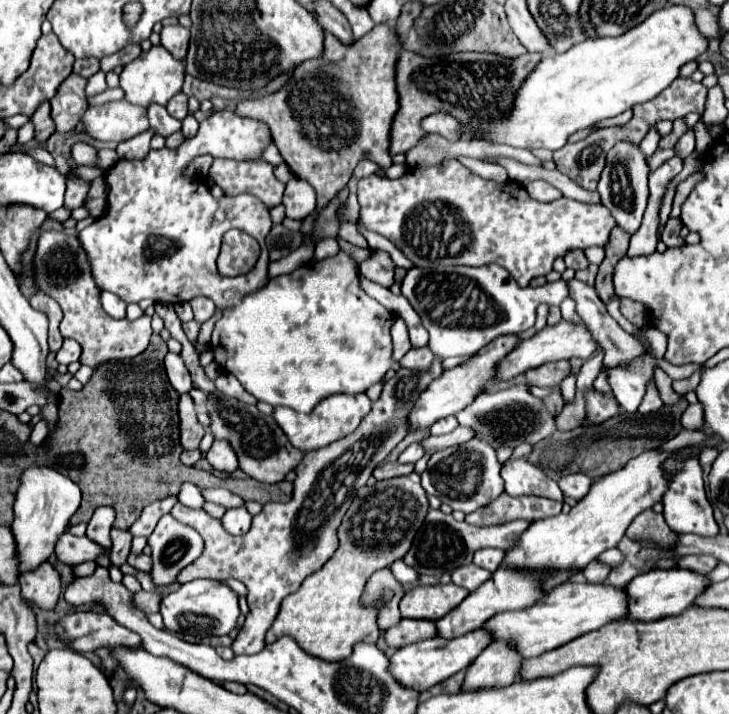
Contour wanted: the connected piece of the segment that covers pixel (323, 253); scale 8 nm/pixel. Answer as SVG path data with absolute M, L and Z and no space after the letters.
M323 239L315 245L315 259L327 259L339 253L339 245L335 239Z

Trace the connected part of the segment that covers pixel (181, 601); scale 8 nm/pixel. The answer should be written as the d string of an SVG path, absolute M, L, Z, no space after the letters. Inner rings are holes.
M195 579L183 583L177 591L169 593L161 601L161 615L163 623L169 631L179 635L193 635L193 637L209 637L209 635L229 635L235 627L239 617L237 593L229 587L211 581L211 579Z

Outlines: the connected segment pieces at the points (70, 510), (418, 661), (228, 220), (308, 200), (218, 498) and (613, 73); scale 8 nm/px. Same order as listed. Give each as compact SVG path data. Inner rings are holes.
M51 467L25 469L15 499L15 521L11 525L17 545L19 573L37 569L51 557L57 537L67 529L67 523L71 515L79 509L79 503L81 503L81 489L69 477L53 471Z
M475 629L471 633L465 633L465 635L453 637L453 639L443 639L443 637L423 639L423 641L401 647L391 657L391 667L389 669L393 669L393 675L397 675L401 685L409 685L417 691L425 691L429 687L449 679L457 671L469 667L489 643L491 643L491 633L487 629Z
M217 111L209 119L205 119L199 127L199 133L193 139L187 139L179 145L179 149L159 149L149 151L149 155L143 161L117 161L117 165L107 173L109 183L109 209L107 213L95 221L95 225L83 229L79 233L79 241L89 257L89 263L93 265L93 277L97 285L103 291L111 291L119 295L125 303L139 303L141 299L153 299L159 303L183 303L191 301L193 297L209 297L213 303L221 309L235 307L239 301L243 301L245 295L257 291L259 287L267 285L267 245L265 237L269 229L273 227L269 209L257 201L257 197L221 197L215 199L209 193L209 187L203 179L185 179L183 169L191 163L191 159L199 155L211 155L211 157L225 157L225 159L257 159L263 155L267 143L271 141L271 131L265 127L263 121L239 117L235 111ZM229 229L241 229L247 235L255 237L261 247L261 255L257 259L257 265L239 277L223 277L217 271L215 259L219 255L221 237Z
M293 177L285 187L283 205L285 205L285 215L289 219L297 219L297 221L307 219L317 207L313 187L305 185L305 181L299 181L297 177Z
M217 487L217 489L201 489L201 495L205 497L205 501L213 501L213 503L219 503L219 505L223 505L223 507L241 507L245 501L243 499L239 499L235 493L231 493L231 491L227 491L227 489L221 489L221 487Z
M667 5L619 37L589 39L579 45L573 45L573 49L569 49L567 53L543 57L537 69L527 77L525 85L521 85L521 93L517 93L513 113L497 121L481 123L481 137L491 143L505 143L523 149L561 149L571 133L587 129L597 121L617 117L627 109L633 109L633 105L637 103L647 103L655 99L679 77L679 69L685 63L695 61L699 55L707 51L707 45L707 37L703 37L695 25L693 9L685 5Z

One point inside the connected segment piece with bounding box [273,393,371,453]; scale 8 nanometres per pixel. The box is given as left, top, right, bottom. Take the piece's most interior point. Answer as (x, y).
(337, 416)

